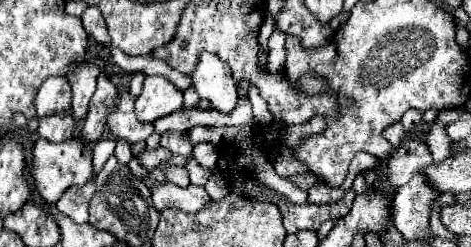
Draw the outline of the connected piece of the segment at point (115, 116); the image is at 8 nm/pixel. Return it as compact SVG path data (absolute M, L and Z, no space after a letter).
M126 91L120 93L118 105L108 115L106 125L116 139L126 139L130 143L146 141L154 133L154 127L152 127L152 123L140 123L136 119L132 107L134 107L134 97Z

